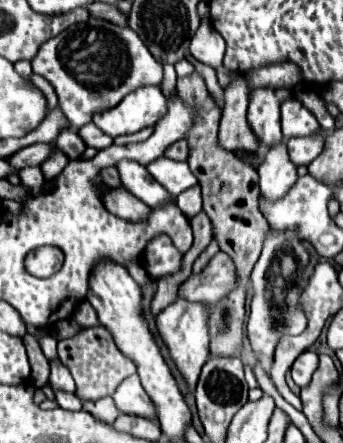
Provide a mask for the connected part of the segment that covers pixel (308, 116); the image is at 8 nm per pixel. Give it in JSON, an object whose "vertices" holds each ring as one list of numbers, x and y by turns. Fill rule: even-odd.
{"vertices":[[288,98,280,106,282,114,282,134,284,138,294,138,294,136,314,136,320,132,320,124,314,118,314,114,300,104,298,98]]}

